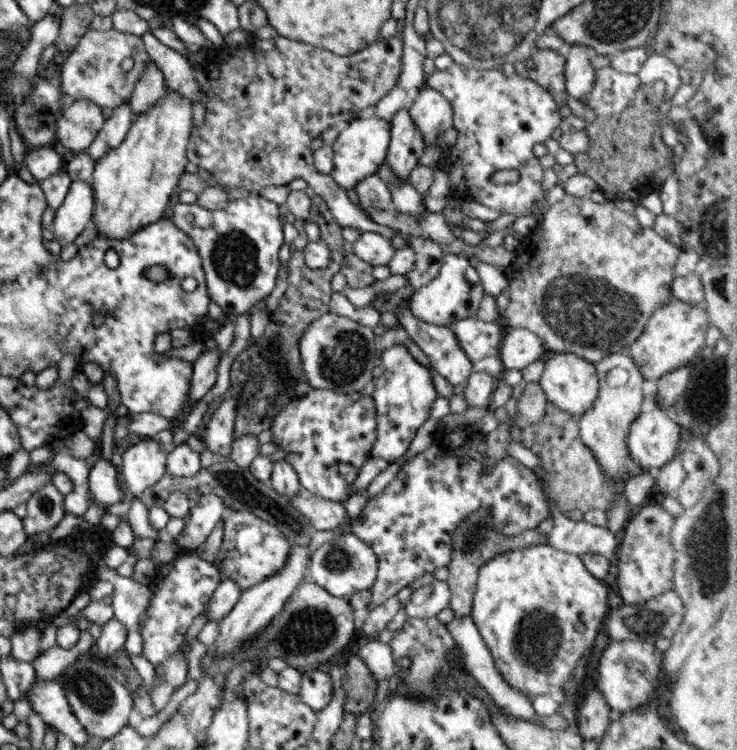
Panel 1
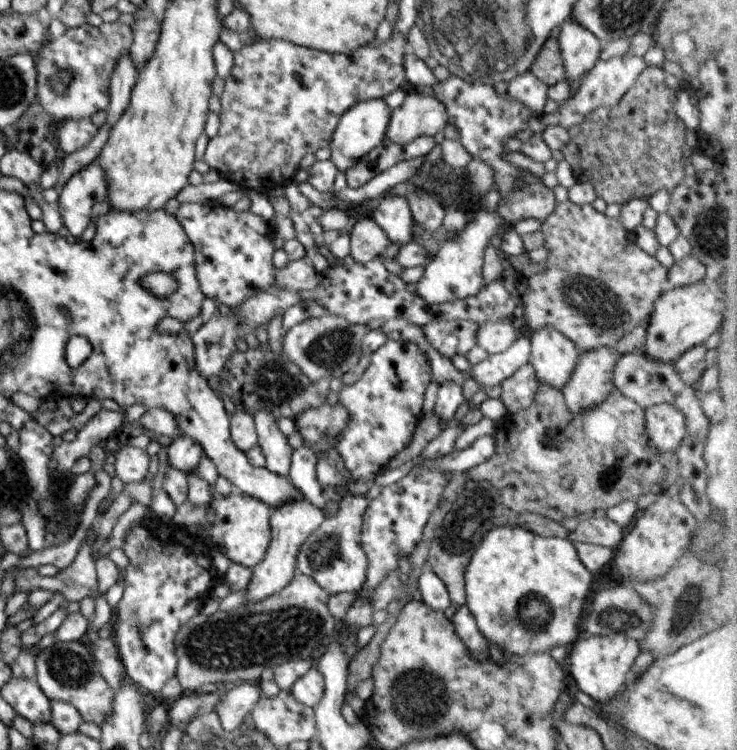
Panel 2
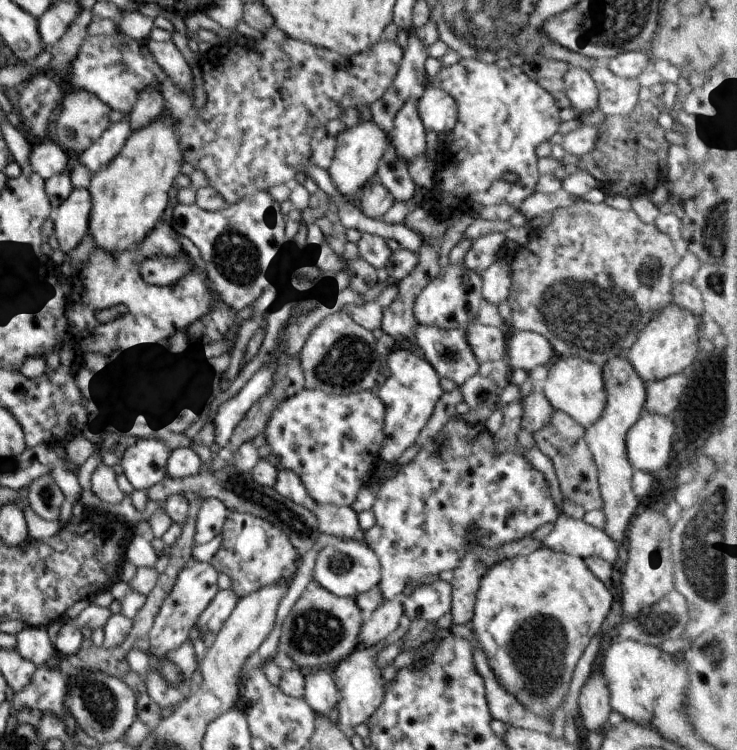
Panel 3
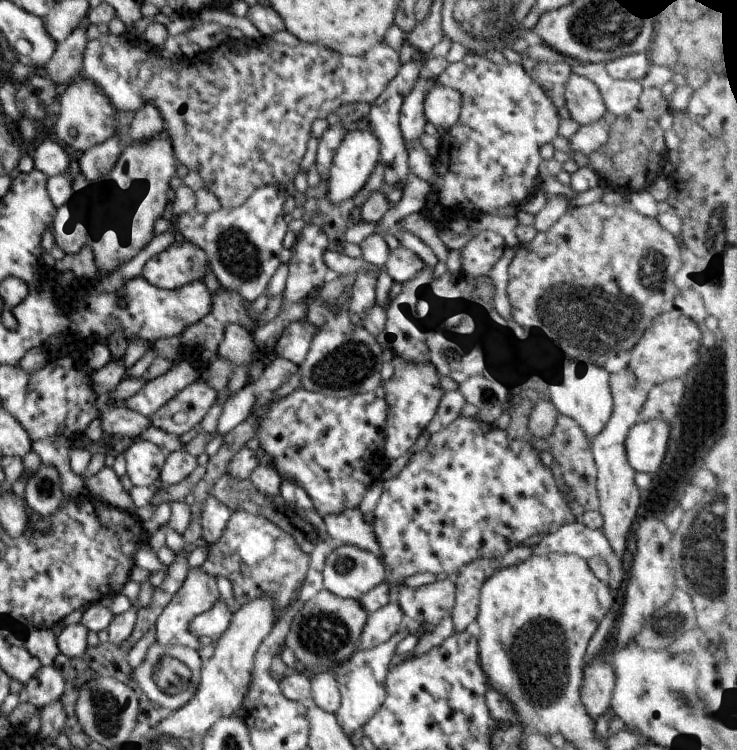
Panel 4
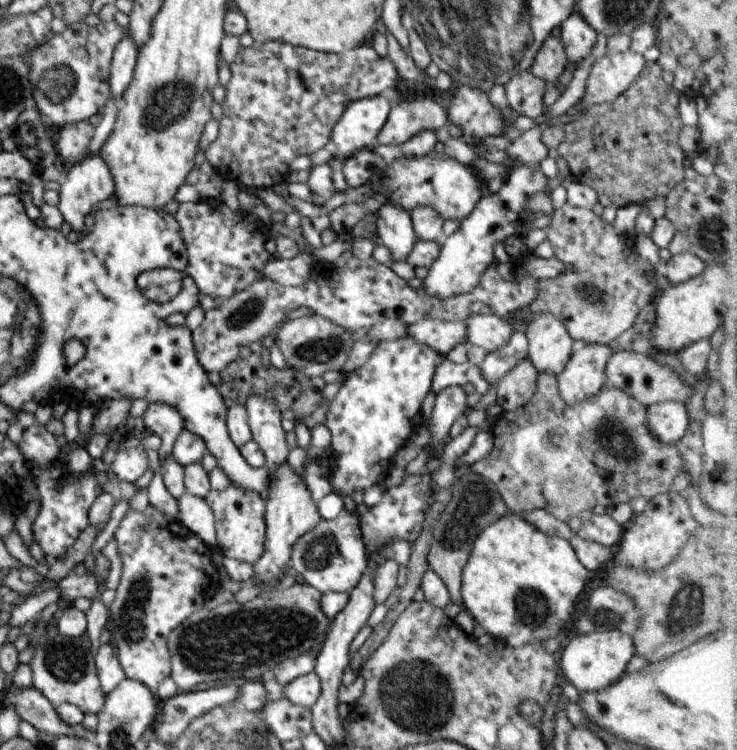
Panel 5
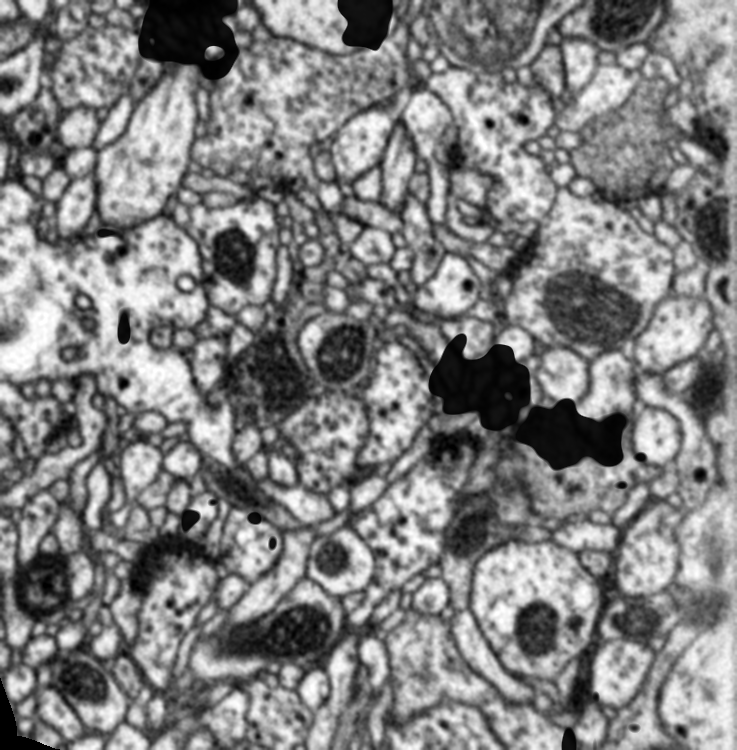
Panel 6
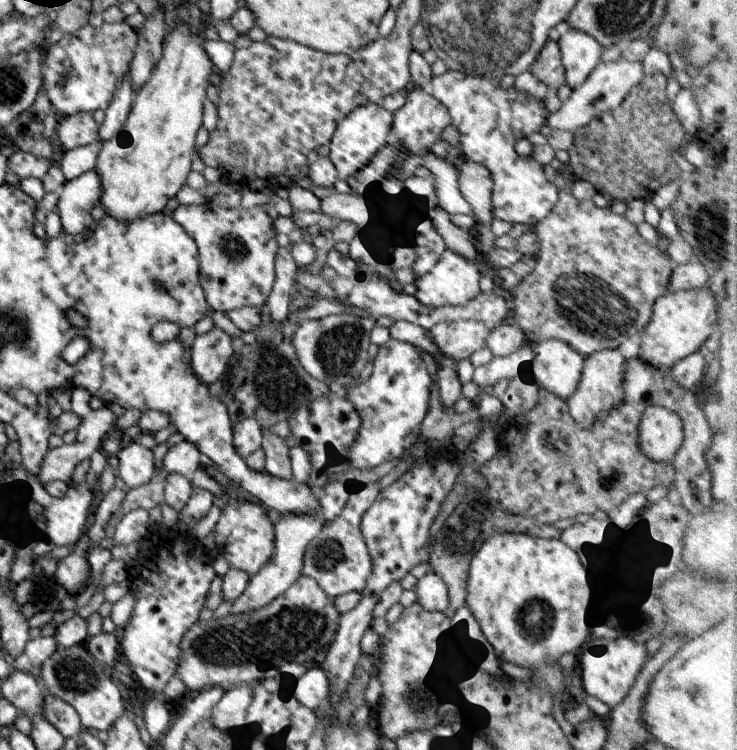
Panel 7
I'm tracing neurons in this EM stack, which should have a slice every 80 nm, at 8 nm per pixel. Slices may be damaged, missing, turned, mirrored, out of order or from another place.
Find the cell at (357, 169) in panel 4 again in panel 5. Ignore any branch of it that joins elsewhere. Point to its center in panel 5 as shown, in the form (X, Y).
(358, 128)

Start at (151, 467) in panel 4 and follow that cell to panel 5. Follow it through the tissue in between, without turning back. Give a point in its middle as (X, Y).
(129, 465)

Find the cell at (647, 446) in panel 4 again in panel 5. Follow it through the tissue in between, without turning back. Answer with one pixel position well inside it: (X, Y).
(669, 421)

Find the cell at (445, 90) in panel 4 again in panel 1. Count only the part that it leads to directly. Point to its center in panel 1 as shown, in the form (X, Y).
(432, 112)

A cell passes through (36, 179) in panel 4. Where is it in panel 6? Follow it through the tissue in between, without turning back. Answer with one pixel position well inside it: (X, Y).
(13, 319)

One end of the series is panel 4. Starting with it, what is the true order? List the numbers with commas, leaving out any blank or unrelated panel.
4, 3, 1, 6, 7, 2, 5

